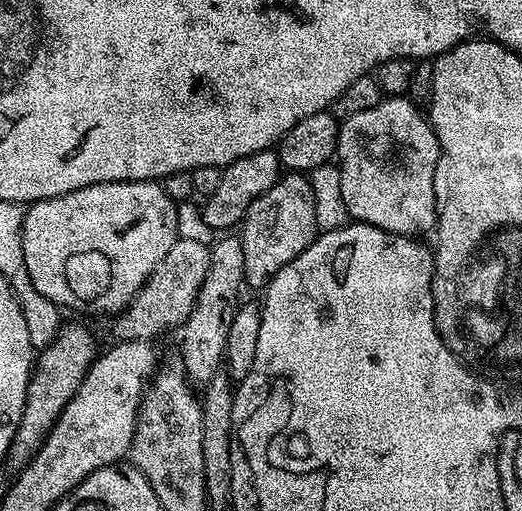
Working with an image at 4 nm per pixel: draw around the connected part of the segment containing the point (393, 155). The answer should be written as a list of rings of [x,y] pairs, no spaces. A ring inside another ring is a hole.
[[[386,96],[368,111],[359,111],[359,115],[344,118],[340,122],[335,154],[343,179],[343,203],[347,203],[350,218],[362,225],[412,238],[428,229],[430,232],[436,226],[435,167],[441,157],[441,148],[428,116],[416,108],[420,109],[408,96]]]

